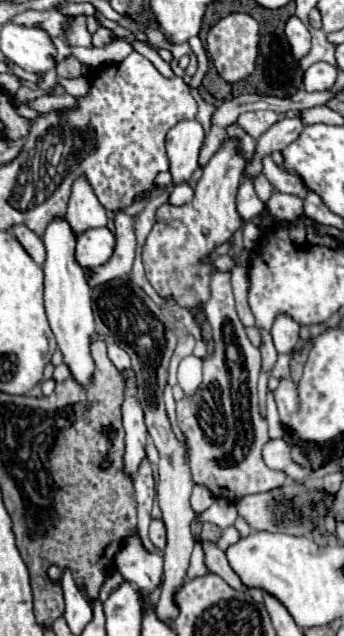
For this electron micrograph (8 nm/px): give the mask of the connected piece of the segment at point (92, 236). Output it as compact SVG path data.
M91 228L85 230L77 238L77 248L75 248L75 260L81 268L91 270L95 266L105 264L115 246L115 236L107 228Z

